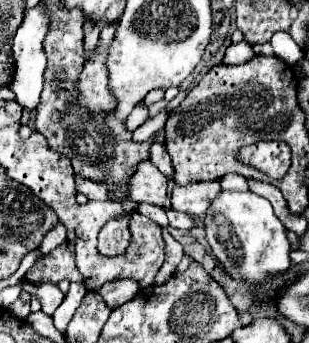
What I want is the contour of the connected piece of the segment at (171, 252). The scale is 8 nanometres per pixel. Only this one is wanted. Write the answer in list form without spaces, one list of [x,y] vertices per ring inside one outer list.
[[[162,228],[162,236],[164,242],[166,242],[166,260],[160,268],[160,272],[156,274],[156,284],[162,284],[166,278],[170,278],[176,270],[176,266],[180,264],[182,256],[184,256],[184,250],[182,246],[174,240],[172,235],[168,232],[168,228]]]

